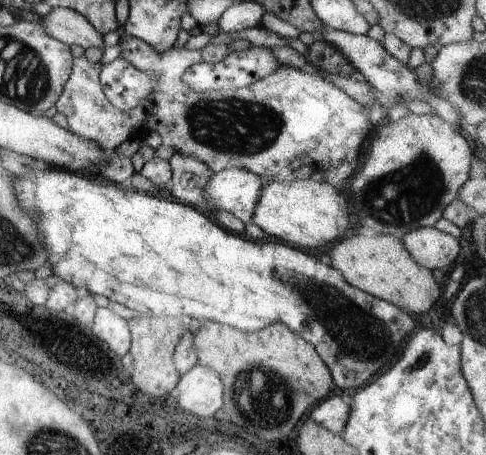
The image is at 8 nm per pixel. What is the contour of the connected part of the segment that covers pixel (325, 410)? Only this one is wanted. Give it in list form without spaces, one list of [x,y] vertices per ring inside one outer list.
[[[339,395],[329,396],[317,404],[309,414],[311,419],[314,419],[325,429],[339,435],[342,435],[349,416],[350,405],[345,403]]]

